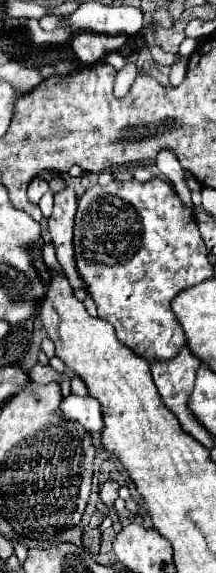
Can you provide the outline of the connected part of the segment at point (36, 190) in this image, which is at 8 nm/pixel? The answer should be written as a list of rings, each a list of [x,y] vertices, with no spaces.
[[[34,177],[32,183],[28,185],[28,199],[30,199],[32,203],[38,203],[40,197],[42,197],[46,191],[48,191],[48,183],[46,183],[42,177]]]

